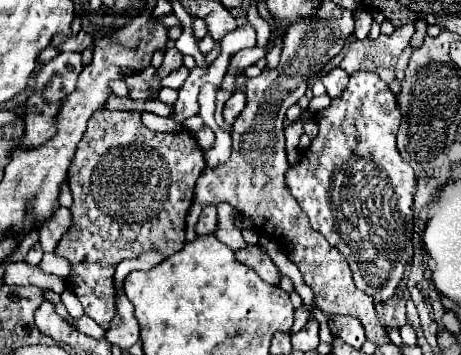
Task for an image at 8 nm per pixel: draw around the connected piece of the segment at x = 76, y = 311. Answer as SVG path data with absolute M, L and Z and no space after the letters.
M65 290L65 292L61 294L61 300L63 300L63 304L67 306L67 310L69 310L69 316L71 316L71 318L73 318L73 316L83 316L83 308L81 308L81 304L79 304L77 296L73 296L73 292L71 292L71 290Z

